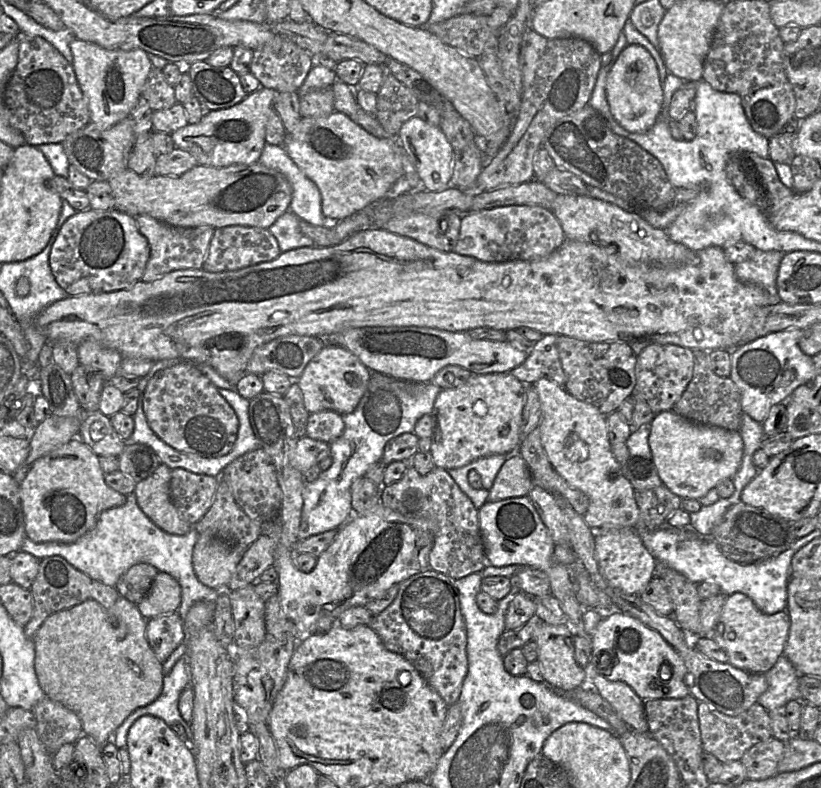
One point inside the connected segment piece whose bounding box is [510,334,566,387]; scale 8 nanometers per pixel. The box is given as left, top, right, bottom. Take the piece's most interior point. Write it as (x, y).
(543, 362)

